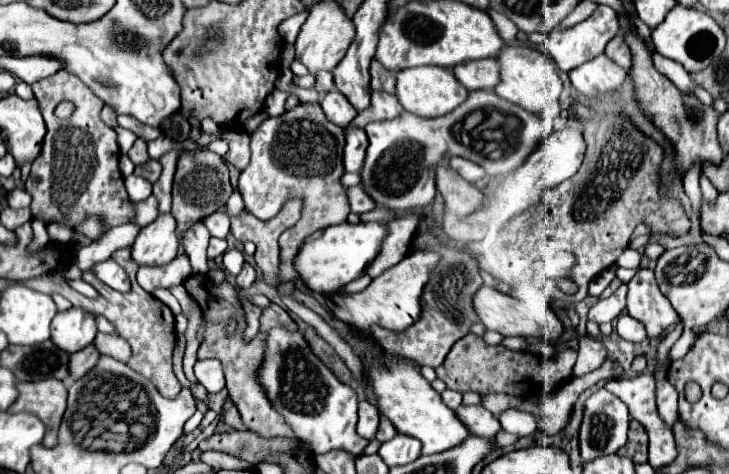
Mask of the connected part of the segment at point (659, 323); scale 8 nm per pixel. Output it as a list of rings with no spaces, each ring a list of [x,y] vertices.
[[[637,268],[637,274],[627,286],[627,312],[645,324],[649,338],[661,338],[671,324],[679,322],[677,312],[659,292],[651,268]]]

